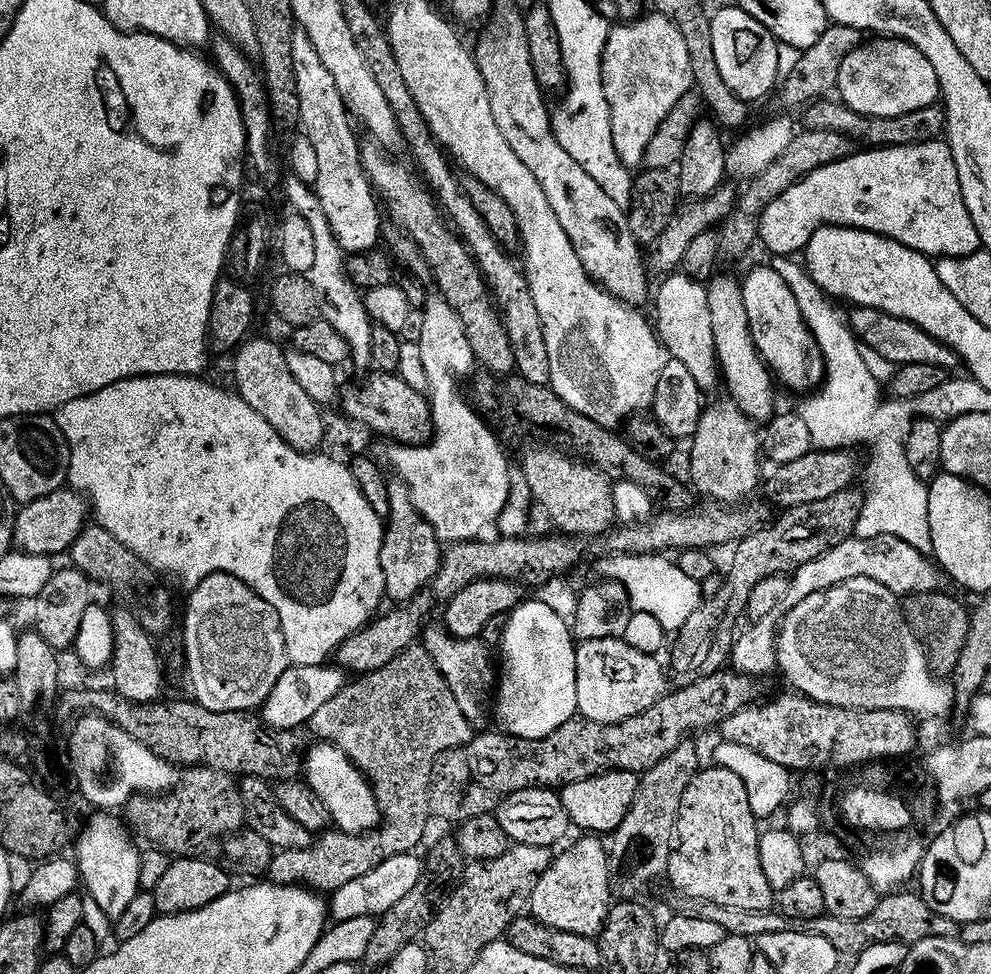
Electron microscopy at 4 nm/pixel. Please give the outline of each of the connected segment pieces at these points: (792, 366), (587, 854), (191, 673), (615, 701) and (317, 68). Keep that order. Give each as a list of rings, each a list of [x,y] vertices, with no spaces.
[[[771,266],[754,269],[748,277],[743,277],[742,302],[746,306],[746,318],[754,346],[774,373],[775,379],[792,392],[808,394],[819,389],[826,375],[824,356],[819,348],[810,346],[808,323],[798,310],[797,299],[782,274],[778,274]]]
[[[584,834],[577,844],[557,855],[550,867],[542,874],[534,894],[530,912],[540,924],[554,930],[566,930],[566,934],[582,934],[593,938],[604,931],[604,923],[614,903],[612,875],[609,872],[609,849],[599,835]]]
[[[215,572],[198,587],[191,589],[188,613],[184,616],[184,656],[188,659],[188,680],[192,683],[191,695],[195,703],[215,712],[251,712],[263,709],[270,698],[278,678],[290,667],[284,649],[282,622],[270,606],[246,582],[224,572]]]
[[[623,638],[583,641],[576,650],[577,713],[583,719],[599,724],[617,724],[641,716],[666,692],[666,668],[658,661],[656,656],[631,649]]]
[[[297,30],[292,49],[300,99],[299,127],[318,154],[318,182],[314,191],[344,253],[371,252],[382,240],[382,205],[364,173],[362,151],[352,129],[353,119],[334,83],[334,74],[326,70],[318,49],[310,42],[310,34]]]

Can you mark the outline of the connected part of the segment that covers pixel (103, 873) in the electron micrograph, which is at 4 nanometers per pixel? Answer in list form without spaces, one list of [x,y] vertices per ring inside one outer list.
[[[106,810],[97,811],[92,815],[94,816],[85,830],[83,827],[76,842],[76,865],[80,871],[81,883],[85,891],[86,888],[88,890],[89,899],[99,906],[110,922],[115,922],[120,920],[122,914],[126,914],[127,907],[141,892],[138,882],[141,851],[139,847],[136,848],[135,839],[121,817]]]

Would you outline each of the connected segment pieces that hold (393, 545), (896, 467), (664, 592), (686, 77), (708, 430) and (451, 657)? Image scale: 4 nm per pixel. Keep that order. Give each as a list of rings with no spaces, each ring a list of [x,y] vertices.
[[[403,482],[389,483],[390,514],[386,518],[382,546],[382,574],[386,578],[384,591],[389,601],[407,602],[421,595],[433,583],[442,563],[442,542],[434,530],[418,514]]]
[[[903,443],[874,445],[872,457],[868,460],[868,469],[865,472],[863,469],[862,472],[862,484],[863,480],[866,491],[855,539],[869,540],[879,536],[893,536],[902,538],[902,542],[910,542],[914,550],[925,554],[931,553],[928,484],[918,479],[914,470],[908,468]]]
[[[662,554],[654,555],[607,555],[596,566],[597,577],[603,580],[618,581],[628,592],[634,612],[651,614],[660,622],[665,632],[675,634],[685,625],[698,606],[703,603],[704,596],[714,595],[722,590],[724,576],[717,574],[706,578],[702,584],[682,573],[679,563],[668,560]]]
[[[644,14],[637,20],[628,23],[617,23],[611,29],[606,42],[604,61],[601,64],[601,76],[604,83],[606,102],[610,106],[610,123],[613,131],[614,150],[618,158],[629,170],[636,170],[644,163],[646,146],[650,138],[662,126],[666,114],[682,102],[684,95],[693,91],[692,71],[690,70],[690,54],[686,50],[686,42],[674,26],[670,18],[659,14]]]
[[[724,398],[721,404],[716,404],[713,408],[708,406],[703,409],[697,432],[690,439],[690,449],[692,454],[692,478],[690,484],[697,493],[700,491],[704,495],[701,497],[718,504],[740,506],[749,498],[755,497],[752,496],[755,492],[757,495],[762,484],[762,476],[760,480],[762,440],[758,435],[757,425],[748,420],[746,414],[742,414],[742,410],[738,405],[733,404],[731,399]]]
[[[443,626],[425,627],[422,646],[434,658],[438,670],[446,678],[450,694],[454,694],[462,714],[466,714],[466,722],[470,722],[473,730],[491,729],[494,724],[494,697],[498,691],[498,664],[493,649],[480,638],[459,640],[449,636]]]

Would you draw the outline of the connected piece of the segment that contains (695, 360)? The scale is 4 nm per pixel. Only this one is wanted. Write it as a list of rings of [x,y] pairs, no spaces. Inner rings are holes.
[[[683,274],[665,275],[659,282],[660,289],[657,292],[655,289],[654,292],[654,331],[669,357],[682,362],[682,365],[690,370],[690,375],[697,382],[701,392],[708,394],[720,380],[714,346],[714,322],[710,322],[708,289],[694,278]]]

